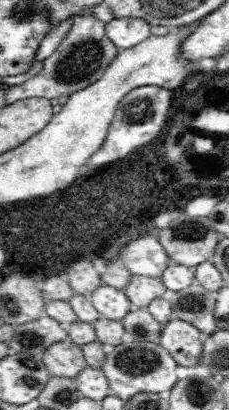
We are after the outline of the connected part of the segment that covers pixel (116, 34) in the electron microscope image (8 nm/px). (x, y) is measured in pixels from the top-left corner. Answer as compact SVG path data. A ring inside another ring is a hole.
M114 17L106 25L106 37L120 50L125 50L152 36L149 22L143 17Z

